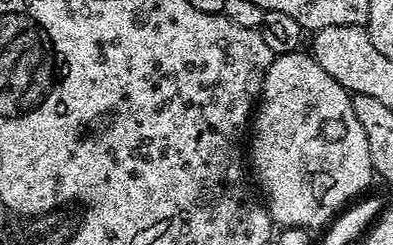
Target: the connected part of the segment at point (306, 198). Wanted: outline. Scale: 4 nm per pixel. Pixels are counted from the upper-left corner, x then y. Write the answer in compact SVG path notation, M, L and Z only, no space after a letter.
M305 50L276 55L264 77L262 93L252 115L252 130L248 135L248 163L253 178L262 186L266 210L279 228L325 228L375 178L372 157L368 153L368 137L356 121L352 109L352 95L340 86Z

